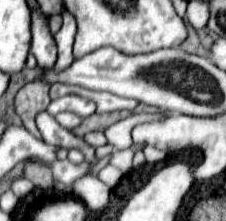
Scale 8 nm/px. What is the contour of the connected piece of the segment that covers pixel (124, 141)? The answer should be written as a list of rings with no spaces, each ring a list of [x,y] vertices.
[[[134,114],[125,120],[120,120],[113,124],[104,132],[108,142],[117,150],[123,150],[126,149],[126,147],[131,147],[133,145],[131,137],[132,128],[142,120],[150,122],[150,120],[146,119],[144,115]]]

